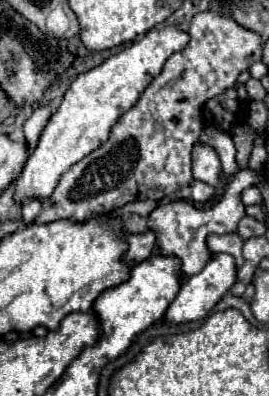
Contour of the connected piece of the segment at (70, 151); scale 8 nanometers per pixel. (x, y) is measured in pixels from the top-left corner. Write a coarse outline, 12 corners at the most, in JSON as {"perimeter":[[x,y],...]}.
{"perimeter":[[158,25],[76,77],[16,183],[48,199],[188,33]]}

